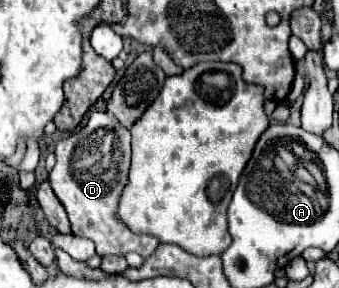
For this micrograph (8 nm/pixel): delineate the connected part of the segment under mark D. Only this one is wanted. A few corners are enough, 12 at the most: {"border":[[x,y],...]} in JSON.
{"border":[[114,116],[56,144],[50,180],[72,234],[100,256],[138,252],[154,236],[114,216],[130,132]]}

